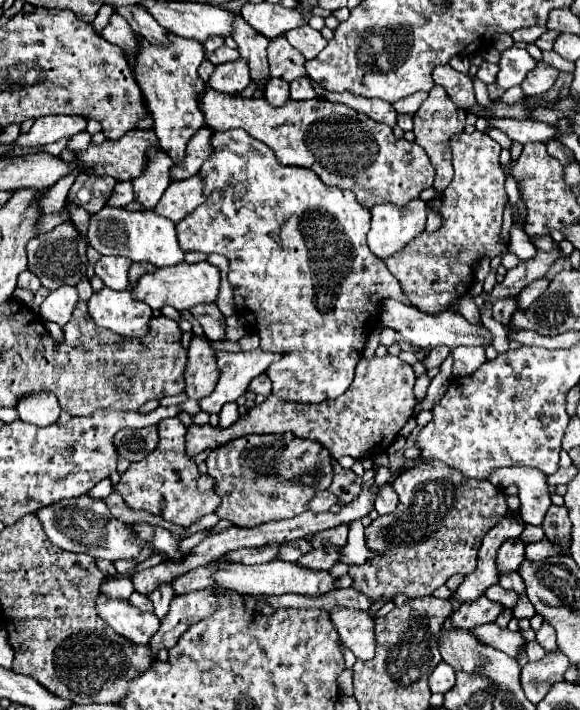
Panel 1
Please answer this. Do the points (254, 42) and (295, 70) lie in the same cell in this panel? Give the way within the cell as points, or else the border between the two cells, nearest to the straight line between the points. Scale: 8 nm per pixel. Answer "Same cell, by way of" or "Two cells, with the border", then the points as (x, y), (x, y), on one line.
Two cells, with the border (269, 39), (269, 46), (267, 49), (267, 61), (271, 77)

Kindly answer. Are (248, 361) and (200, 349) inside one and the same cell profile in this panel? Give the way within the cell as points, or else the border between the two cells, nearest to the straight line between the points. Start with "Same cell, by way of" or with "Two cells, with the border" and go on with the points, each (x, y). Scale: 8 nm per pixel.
Two cells, with the border (199, 401), (210, 396), (214, 391), (215, 385), (219, 382), (221, 370), (219, 365), (217, 365), (217, 351)

